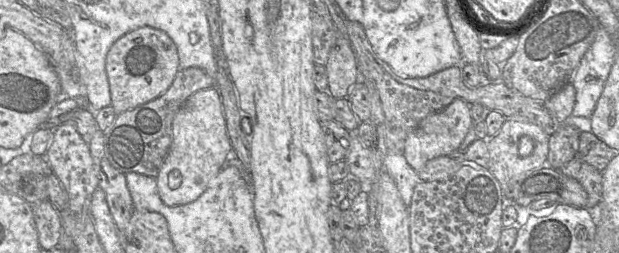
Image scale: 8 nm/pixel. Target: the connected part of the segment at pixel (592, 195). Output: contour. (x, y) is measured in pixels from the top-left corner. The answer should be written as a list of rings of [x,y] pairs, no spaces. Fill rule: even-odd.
[[[578,155],[559,170],[582,185],[587,193],[585,208],[591,210],[600,203],[602,195],[602,172],[586,163]]]

